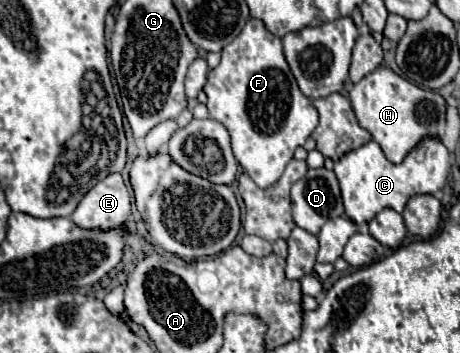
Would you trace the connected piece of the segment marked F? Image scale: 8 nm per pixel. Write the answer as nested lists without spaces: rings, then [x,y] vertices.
[[[249,19],[247,25],[243,27],[243,33],[239,33],[235,41],[223,47],[221,63],[209,71],[205,93],[209,97],[207,101],[209,117],[225,125],[225,129],[231,135],[235,159],[261,189],[273,185],[281,177],[285,165],[293,159],[293,151],[305,143],[305,139],[313,133],[319,121],[317,109],[311,105],[311,99],[299,91],[297,81],[283,57],[281,39],[269,33],[259,19]]]

